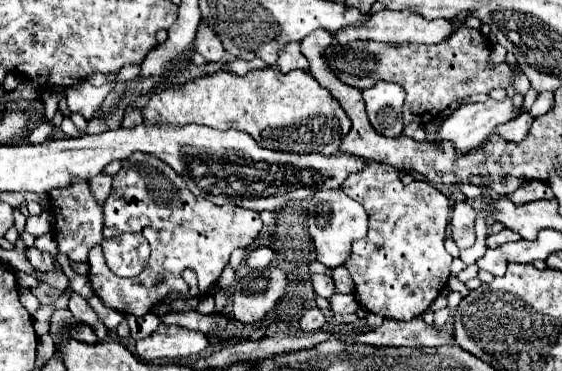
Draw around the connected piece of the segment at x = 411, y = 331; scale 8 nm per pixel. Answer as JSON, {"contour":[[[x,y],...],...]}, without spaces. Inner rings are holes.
{"contour":[[[422,317],[410,321],[384,319],[380,327],[362,335],[340,337],[344,343],[368,343],[372,347],[438,347],[446,343],[456,343],[454,333],[426,325]]]}

